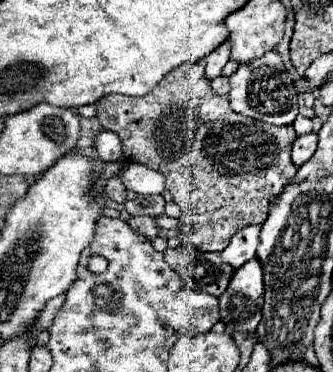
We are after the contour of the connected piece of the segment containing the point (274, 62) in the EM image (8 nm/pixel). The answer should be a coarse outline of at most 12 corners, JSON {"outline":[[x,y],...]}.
{"outline":[[278,51],[238,65],[232,109],[292,125],[296,87]]}

